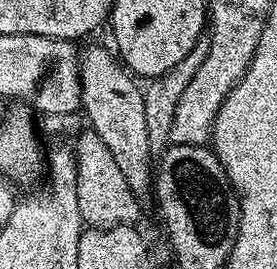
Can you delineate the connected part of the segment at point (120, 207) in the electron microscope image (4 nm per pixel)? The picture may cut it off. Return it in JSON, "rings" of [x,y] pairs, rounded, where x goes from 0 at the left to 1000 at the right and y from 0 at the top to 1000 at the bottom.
{"rings":[[[303,480],[271,506],[267,558],[274,569],[274,625],[282,628],[282,777],[289,803],[303,810],[318,844],[430,844],[477,836],[505,799],[509,743],[455,680],[455,658],[440,658],[426,610],[412,602],[397,554],[368,539],[368,509],[329,480]]]}

